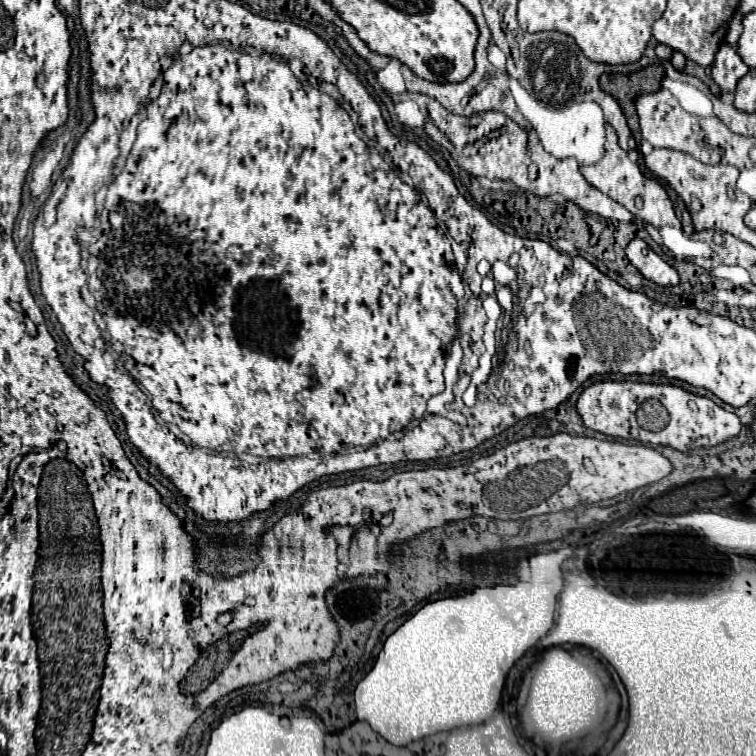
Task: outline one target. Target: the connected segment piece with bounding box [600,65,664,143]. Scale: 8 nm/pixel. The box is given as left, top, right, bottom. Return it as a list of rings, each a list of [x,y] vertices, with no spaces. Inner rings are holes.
[[[648,65],[628,75],[602,75],[600,77],[600,87],[618,101],[622,113],[628,119],[628,127],[636,143],[640,143],[640,131],[638,131],[638,117],[634,111],[634,99],[642,93],[658,91],[662,77],[664,77],[662,65]]]

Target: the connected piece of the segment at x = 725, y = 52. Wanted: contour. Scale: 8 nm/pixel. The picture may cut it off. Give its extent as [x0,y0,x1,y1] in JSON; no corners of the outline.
[712,45,748,93]

